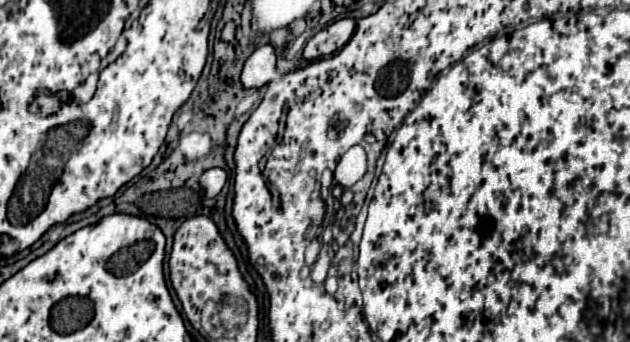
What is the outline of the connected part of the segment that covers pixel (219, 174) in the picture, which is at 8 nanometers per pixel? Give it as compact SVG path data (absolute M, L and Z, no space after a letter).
M212 167L208 171L204 171L204 175L200 177L199 184L204 192L204 198L216 197L227 182L228 175L224 169L220 167Z

